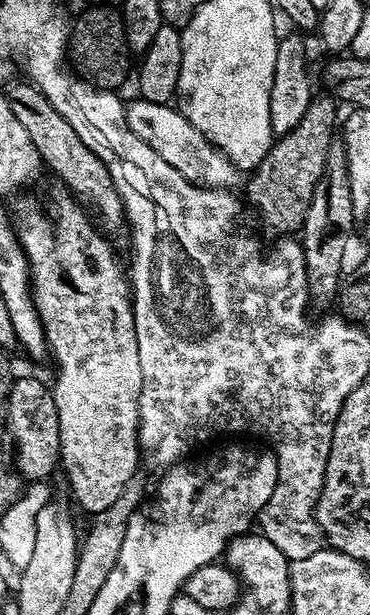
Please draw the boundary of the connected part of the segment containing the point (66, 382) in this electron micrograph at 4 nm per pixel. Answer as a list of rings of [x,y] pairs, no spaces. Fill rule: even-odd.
[[[65,195],[54,205],[54,225],[38,209],[26,209],[22,213],[22,218],[17,218],[16,228],[18,230],[18,242],[22,244],[22,249],[26,252],[26,258],[30,264],[30,287],[34,294],[34,306],[38,312],[38,318],[42,321],[42,326],[46,332],[46,343],[49,356],[54,357],[54,365],[58,368],[58,374],[52,380],[52,392],[56,411],[58,412],[58,422],[60,423],[60,458],[61,472],[66,472],[66,481],[70,484],[70,489],[74,492],[74,497],[78,500],[78,505],[82,509],[87,509],[90,515],[97,515],[106,512],[111,507],[124,485],[134,473],[139,472],[140,450],[138,448],[138,400],[142,394],[142,372],[140,371],[140,351],[136,347],[136,331],[134,330],[134,306],[132,304],[132,290],[127,274],[124,272],[124,265],[118,262],[118,257],[114,254],[111,238],[107,237],[97,224],[92,220],[91,214],[73,196]]]

